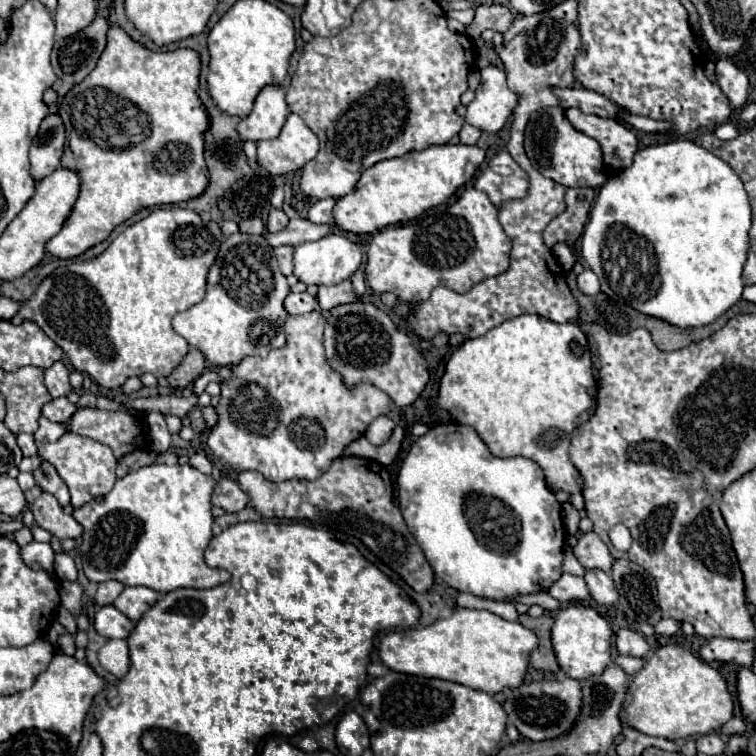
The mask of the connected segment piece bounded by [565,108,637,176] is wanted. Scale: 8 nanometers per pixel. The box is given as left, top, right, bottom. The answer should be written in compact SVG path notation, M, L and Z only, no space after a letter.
M569 108L565 116L569 118L575 130L599 142L609 176L619 174L633 162L633 156L637 152L637 136L631 128L619 124L617 120L581 114L581 110L577 108Z

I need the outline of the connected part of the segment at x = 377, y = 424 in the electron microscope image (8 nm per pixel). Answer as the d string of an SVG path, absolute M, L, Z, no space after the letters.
M381 415L369 424L367 430L365 430L365 438L373 446L381 446L390 438L393 428L395 428L395 422L391 418L387 418L386 415Z

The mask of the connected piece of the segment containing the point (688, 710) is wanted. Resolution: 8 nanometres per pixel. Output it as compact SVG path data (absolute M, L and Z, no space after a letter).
M667 644L659 646L645 666L631 676L621 722L649 736L663 736L669 740L709 734L733 718L733 700L721 674L689 650Z

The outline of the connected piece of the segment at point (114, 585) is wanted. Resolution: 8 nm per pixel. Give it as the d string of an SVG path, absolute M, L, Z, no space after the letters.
M107 580L107 582L101 582L99 584L99 590L95 594L95 602L99 606L107 606L107 604L113 604L115 598L121 594L125 586L121 586L121 582L113 582L113 580Z

